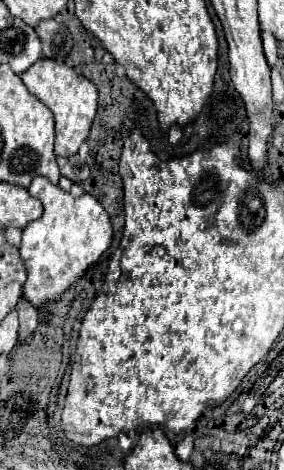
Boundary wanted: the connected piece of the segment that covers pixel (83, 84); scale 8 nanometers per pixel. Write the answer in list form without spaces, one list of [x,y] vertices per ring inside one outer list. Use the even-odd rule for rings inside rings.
[[[44,57],[38,59],[32,67],[28,67],[22,73],[22,81],[30,89],[30,93],[34,93],[54,113],[54,119],[56,119],[56,147],[54,147],[56,155],[64,155],[64,157],[74,155],[78,151],[78,147],[82,145],[82,141],[88,137],[90,125],[96,117],[96,109],[98,109],[96,85],[90,79],[86,79],[84,75],[78,75],[66,63],[58,63],[58,61],[44,59]]]

